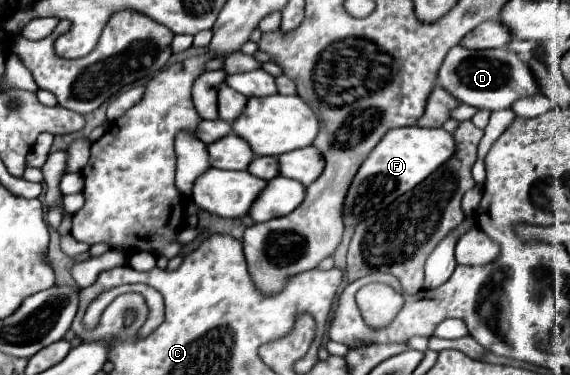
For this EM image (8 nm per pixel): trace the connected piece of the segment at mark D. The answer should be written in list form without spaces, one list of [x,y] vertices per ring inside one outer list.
[[[462,45],[452,47],[440,67],[438,85],[442,85],[448,93],[458,97],[460,103],[474,105],[478,109],[488,109],[488,111],[508,109],[508,107],[512,107],[514,101],[540,93],[540,87],[528,67],[528,63],[518,53],[514,53],[506,47],[484,49],[484,51],[466,49]]]

